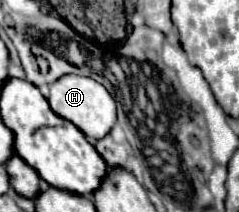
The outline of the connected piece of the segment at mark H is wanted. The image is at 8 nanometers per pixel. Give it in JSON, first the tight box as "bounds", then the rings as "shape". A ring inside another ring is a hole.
{"bounds":[47,75,117,141],"shape":[[[63,75],[61,79],[57,79],[51,85],[51,93],[49,93],[47,101],[59,117],[63,117],[63,119],[71,121],[75,127],[79,127],[89,141],[103,139],[117,121],[117,105],[115,105],[113,95],[91,77]]]}

